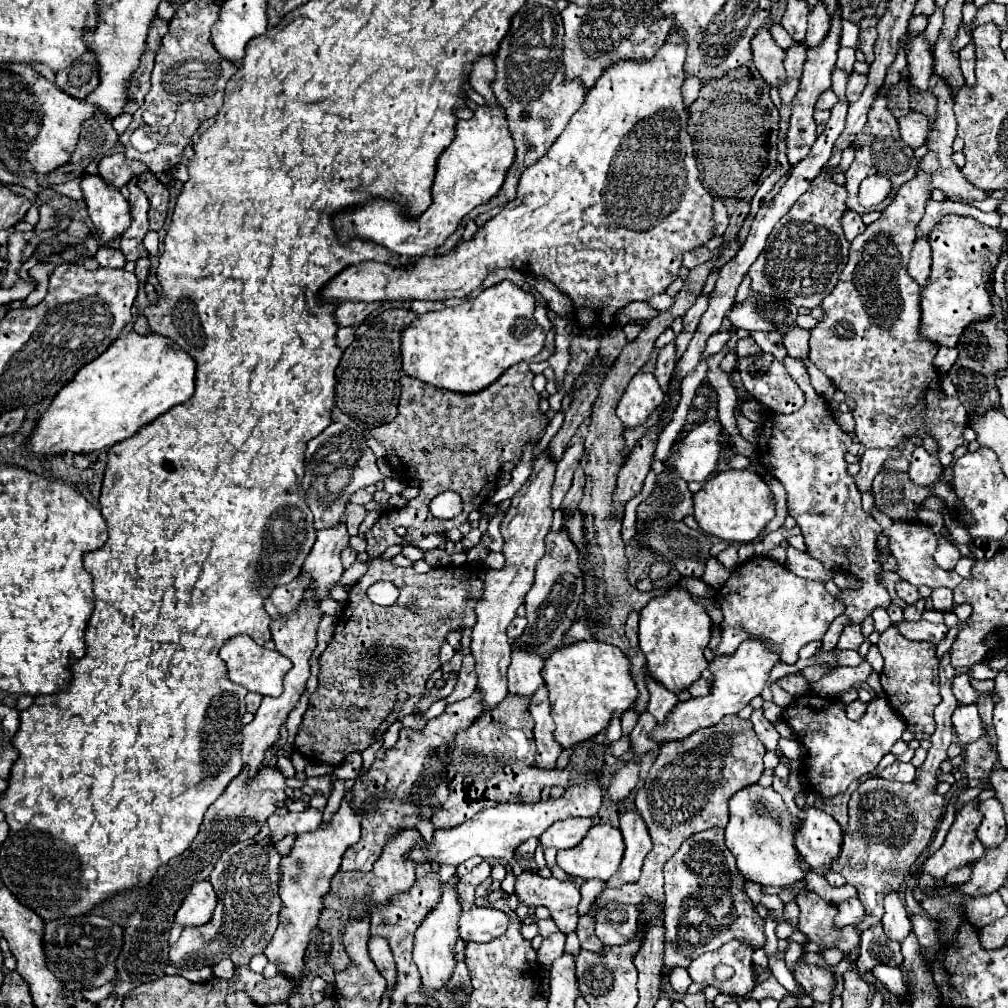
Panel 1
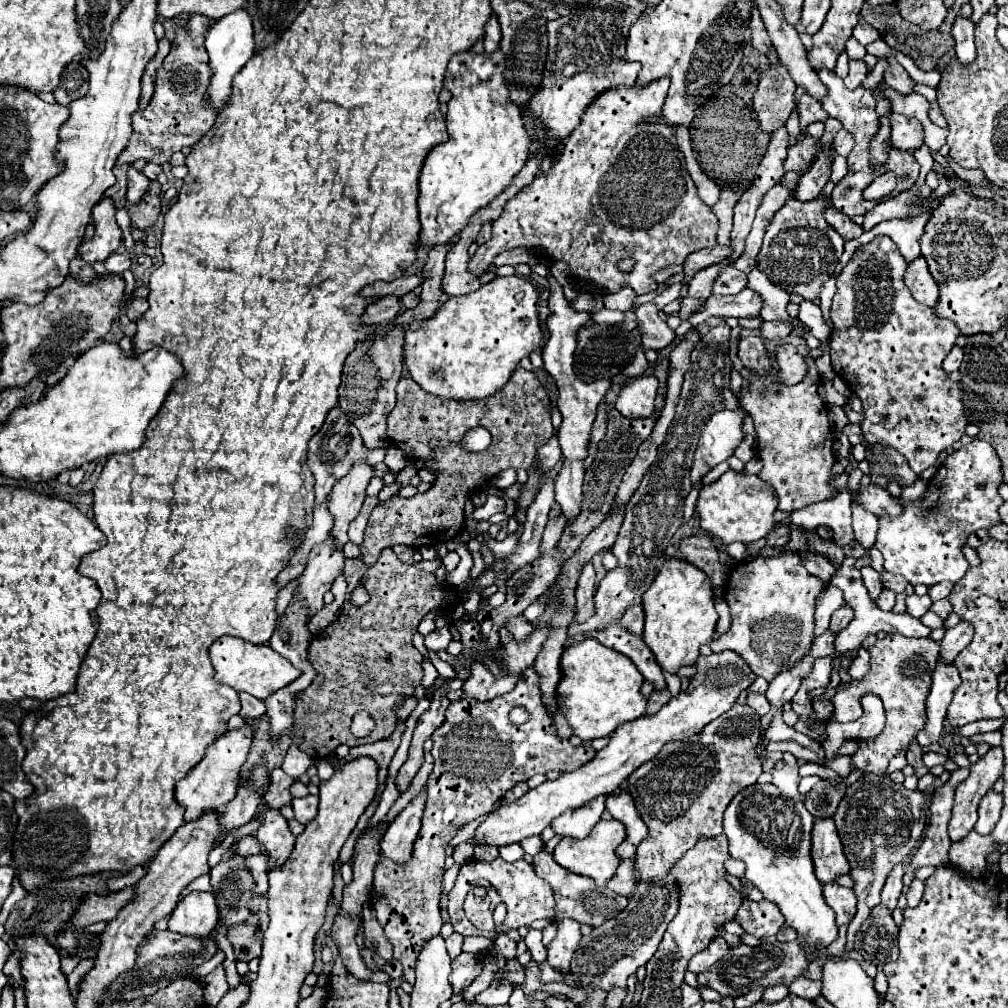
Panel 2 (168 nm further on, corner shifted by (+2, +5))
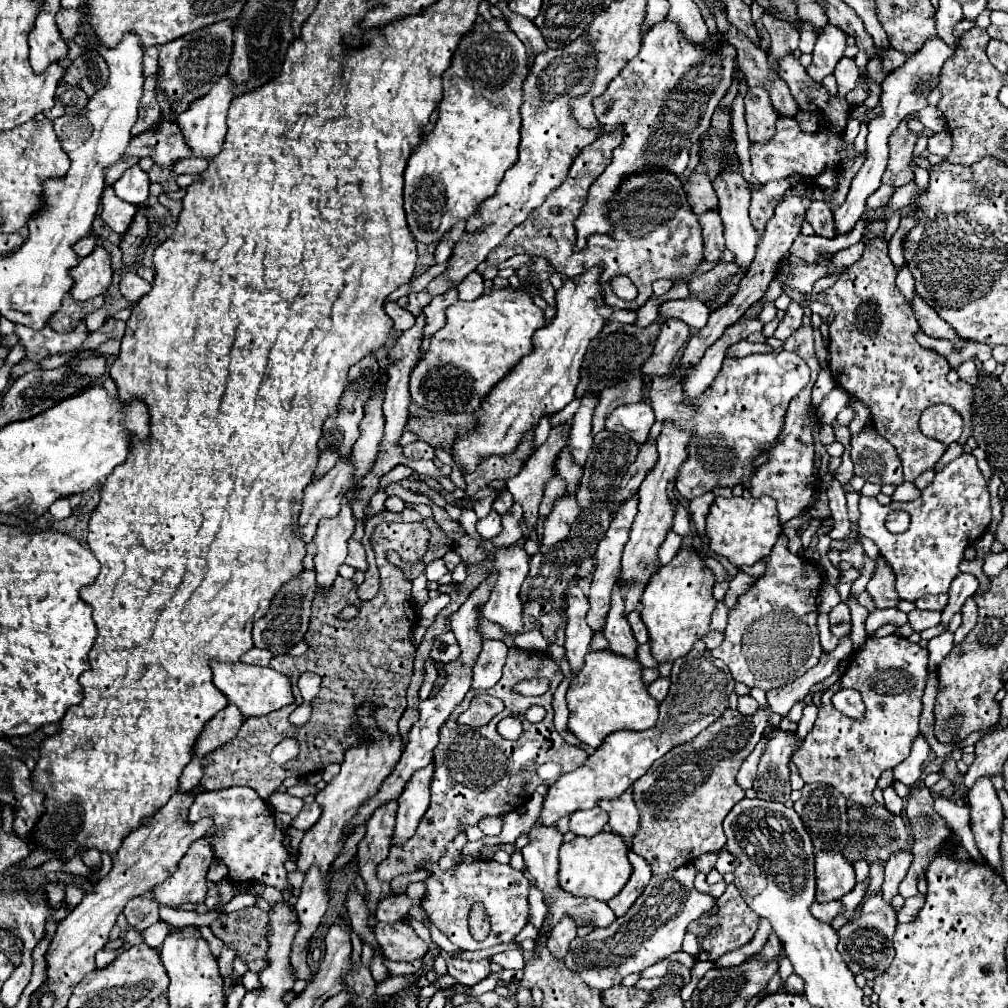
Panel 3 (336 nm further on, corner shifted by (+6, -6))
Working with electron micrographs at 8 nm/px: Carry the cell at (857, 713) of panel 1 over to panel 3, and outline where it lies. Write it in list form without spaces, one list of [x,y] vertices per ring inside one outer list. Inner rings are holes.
[[[890,634],[884,638],[868,638],[864,648],[852,656],[852,662],[840,680],[822,692],[822,706],[812,732],[804,738],[792,762],[798,766],[806,784],[820,782],[840,790],[850,802],[870,806],[872,790],[880,774],[898,766],[918,734],[922,712],[922,694],[928,678],[928,650],[908,642],[908,638]],[[840,688],[854,688],[866,704],[866,720],[852,722],[848,716],[832,708],[830,698]]]

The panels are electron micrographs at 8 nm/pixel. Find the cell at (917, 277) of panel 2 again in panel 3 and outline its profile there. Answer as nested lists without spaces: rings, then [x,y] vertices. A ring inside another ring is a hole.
[[[914,292],[914,298],[912,298],[912,310],[914,310],[914,316],[922,328],[922,332],[926,332],[928,336],[934,336],[934,338],[948,338],[950,342],[954,342],[954,348],[962,348],[962,342],[958,338],[958,334],[954,332],[954,328],[950,324],[946,324],[936,310],[932,310],[932,306],[928,306],[920,294]]]

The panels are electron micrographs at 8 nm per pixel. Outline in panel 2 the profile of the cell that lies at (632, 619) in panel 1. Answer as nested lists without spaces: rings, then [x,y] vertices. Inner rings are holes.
[[[642,605],[630,607],[626,611],[626,615],[620,619],[620,623],[628,631],[634,631],[634,635],[642,635],[642,631],[644,631],[644,609],[642,609]]]

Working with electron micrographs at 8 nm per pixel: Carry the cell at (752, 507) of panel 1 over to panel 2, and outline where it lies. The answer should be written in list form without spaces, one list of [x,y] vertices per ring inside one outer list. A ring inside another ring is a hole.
[[[732,469],[726,471],[718,481],[712,485],[702,487],[696,509],[700,513],[700,527],[720,537],[726,545],[740,541],[744,545],[758,541],[762,537],[768,537],[768,533],[774,529],[774,511],[778,509],[778,495],[774,487],[768,483],[762,483],[756,475],[736,475]]]

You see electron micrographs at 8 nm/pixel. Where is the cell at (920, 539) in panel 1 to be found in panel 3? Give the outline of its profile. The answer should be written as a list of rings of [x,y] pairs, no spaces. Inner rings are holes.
[[[962,454],[956,460],[952,460],[944,470],[940,470],[934,476],[934,482],[922,490],[922,496],[912,502],[890,502],[888,506],[880,506],[876,498],[860,498],[860,520],[858,528],[860,534],[870,538],[878,548],[880,556],[890,564],[894,576],[896,576],[896,590],[902,600],[918,600],[928,594],[942,594],[950,590],[950,582],[960,572],[960,562],[964,560],[966,546],[974,544],[990,526],[992,514],[990,514],[990,494],[988,484],[978,468],[978,460],[972,454]],[[894,510],[904,510],[910,514],[910,528],[902,534],[892,534],[886,530],[884,522],[886,516]]]

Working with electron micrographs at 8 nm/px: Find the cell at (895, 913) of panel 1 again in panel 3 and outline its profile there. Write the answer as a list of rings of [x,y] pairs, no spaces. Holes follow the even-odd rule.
[[[898,852],[886,862],[886,876],[882,884],[882,898],[886,898],[886,902],[892,902],[892,898],[898,894],[898,884],[906,876],[910,862],[912,862],[910,852]]]

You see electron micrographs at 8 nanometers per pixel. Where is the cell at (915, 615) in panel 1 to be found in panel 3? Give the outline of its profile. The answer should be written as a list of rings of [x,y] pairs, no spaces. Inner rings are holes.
[[[912,610],[910,614],[908,614],[908,622],[910,622],[910,626],[916,630],[916,632],[920,632],[920,630],[924,630],[924,628],[932,628],[932,626],[936,626],[938,622],[940,622],[940,612],[926,612],[926,610]]]

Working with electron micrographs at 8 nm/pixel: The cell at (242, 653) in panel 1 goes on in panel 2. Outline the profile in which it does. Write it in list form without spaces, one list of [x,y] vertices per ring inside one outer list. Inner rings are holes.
[[[220,637],[210,645],[210,659],[216,667],[216,679],[234,687],[236,691],[246,691],[256,699],[264,701],[278,689],[290,685],[294,679],[302,675],[288,659],[278,655],[268,645],[252,645],[240,637]]]

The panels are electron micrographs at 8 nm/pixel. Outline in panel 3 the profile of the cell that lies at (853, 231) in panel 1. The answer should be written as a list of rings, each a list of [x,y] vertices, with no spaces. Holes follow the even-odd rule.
[[[812,202],[806,210],[806,220],[812,224],[816,236],[836,238],[834,234],[834,218],[828,202]]]

